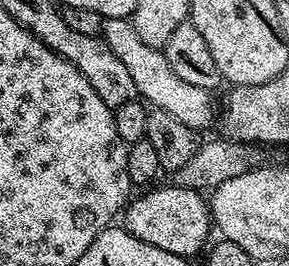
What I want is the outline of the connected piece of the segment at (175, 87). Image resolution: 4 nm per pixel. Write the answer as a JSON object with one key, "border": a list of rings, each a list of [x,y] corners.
{"border":[[[129,18],[105,19],[103,41],[111,52],[115,52],[115,56],[119,56],[119,60],[123,60],[123,64],[131,72],[131,78],[135,80],[138,95],[150,107],[175,116],[175,120],[187,124],[195,132],[201,132],[204,126],[212,124],[214,95],[195,84],[189,84],[187,80],[181,80],[161,50],[151,48],[143,44],[143,40],[139,40]]]}

